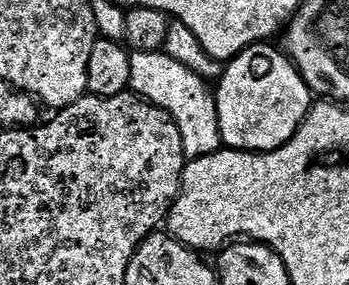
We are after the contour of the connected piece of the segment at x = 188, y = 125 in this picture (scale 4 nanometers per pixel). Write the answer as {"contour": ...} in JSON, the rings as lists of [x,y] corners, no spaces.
{"contour":[[[136,52],[131,57],[129,90],[139,98],[165,110],[175,120],[179,136],[183,136],[183,152],[186,159],[202,158],[222,149],[221,129],[217,115],[217,99],[208,86],[189,66],[184,66],[169,52]]]}

